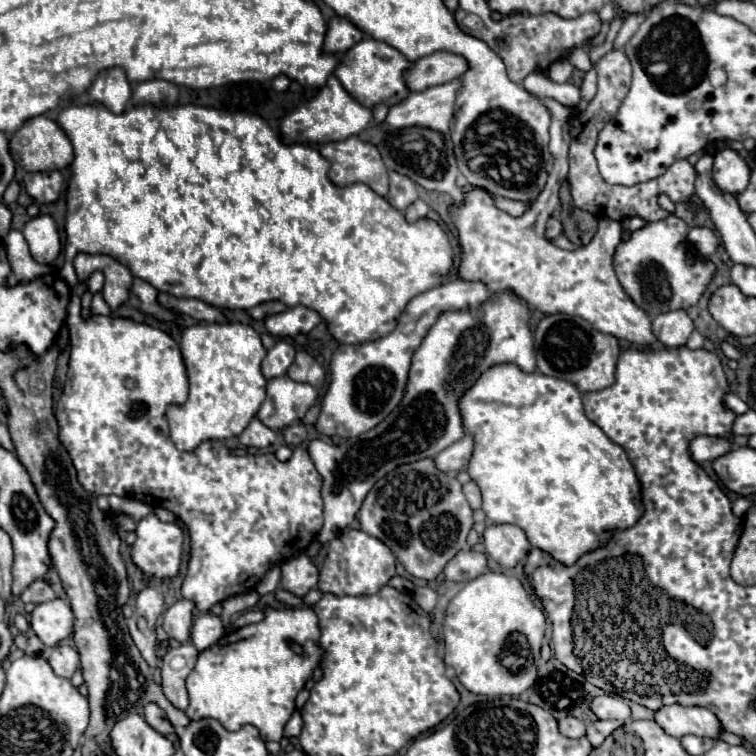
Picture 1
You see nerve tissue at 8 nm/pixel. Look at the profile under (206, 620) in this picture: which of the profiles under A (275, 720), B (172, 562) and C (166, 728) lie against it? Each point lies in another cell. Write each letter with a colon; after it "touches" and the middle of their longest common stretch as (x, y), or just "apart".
A: touches (211, 645)
B: apart
C: apart

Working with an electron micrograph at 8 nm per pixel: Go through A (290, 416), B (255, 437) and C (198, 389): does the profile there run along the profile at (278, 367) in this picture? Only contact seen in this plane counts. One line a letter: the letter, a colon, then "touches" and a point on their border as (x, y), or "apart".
A: touches (276, 376)
B: apart
C: touches (260, 367)

